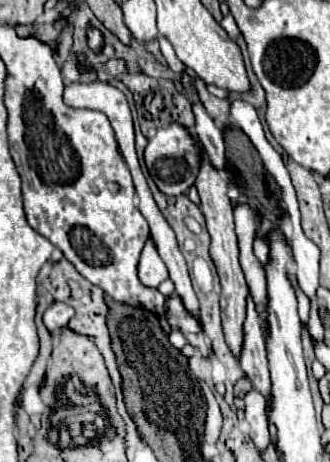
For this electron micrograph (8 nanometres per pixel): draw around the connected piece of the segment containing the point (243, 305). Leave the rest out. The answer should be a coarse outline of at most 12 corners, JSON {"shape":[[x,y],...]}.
{"shape":[[203,153],[195,187],[221,287],[225,343],[243,351],[249,289],[239,265],[229,177]]}

